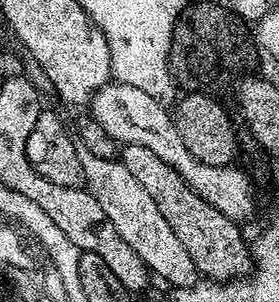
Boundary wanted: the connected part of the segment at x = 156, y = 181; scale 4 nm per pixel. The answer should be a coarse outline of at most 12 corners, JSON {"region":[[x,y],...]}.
{"region":[[148,146],[120,159],[205,279],[252,272],[239,221]]}

